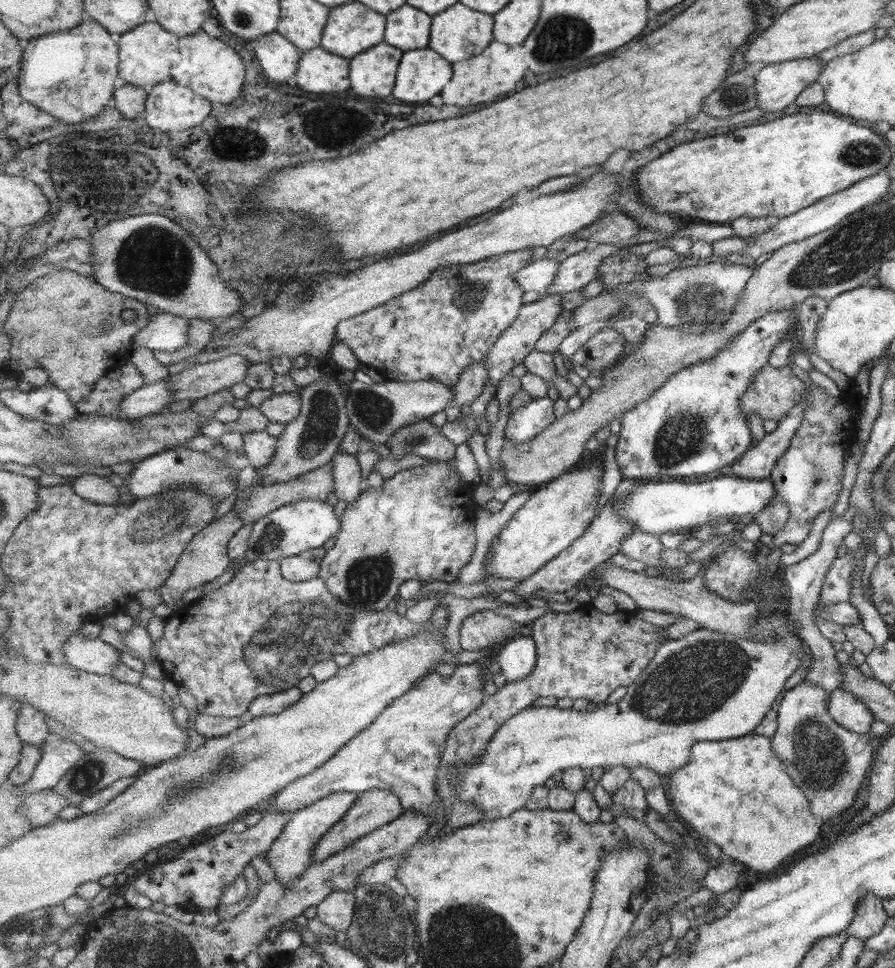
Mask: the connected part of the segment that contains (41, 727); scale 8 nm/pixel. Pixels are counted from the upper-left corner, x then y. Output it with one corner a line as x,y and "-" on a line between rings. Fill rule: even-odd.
26,704
20,714
18,723
19,735
25,743
32,743
43,747
50,737
50,726
48,726
47,715
34,704

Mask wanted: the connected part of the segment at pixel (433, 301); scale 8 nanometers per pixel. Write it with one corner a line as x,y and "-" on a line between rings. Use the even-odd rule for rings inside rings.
530,247
516,251
515,253
506,253
498,257
492,257
487,261
474,262
473,264
456,264
438,269
428,281
420,285
420,288
408,291
402,294
402,296
396,297
392,301
388,301
367,313
360,314
358,317
348,318
348,320
342,321
342,323
339,324
338,341
348,343
364,364
378,369
382,372
382,377
387,380
404,382
436,380
444,381
444,383
448,385
456,385
458,382
461,382
464,372
467,372
470,365
476,364
476,361
483,361
488,358
488,354
492,352
492,348
494,348
496,342
502,338
502,334
504,334
508,328
512,328
512,324
520,318
522,308
524,308
526,304
526,289
522,287
522,283
518,282
515,274
533,264
534,254
536,254
536,248

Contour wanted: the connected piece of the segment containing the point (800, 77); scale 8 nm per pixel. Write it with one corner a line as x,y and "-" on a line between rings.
815,57
779,61
766,65
756,74
756,109
780,112
795,102
802,90
817,82
824,62

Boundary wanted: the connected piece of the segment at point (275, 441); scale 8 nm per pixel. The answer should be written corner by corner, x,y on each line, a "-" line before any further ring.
254,432
244,436
246,456
256,470
274,465
278,455
279,438
265,432

